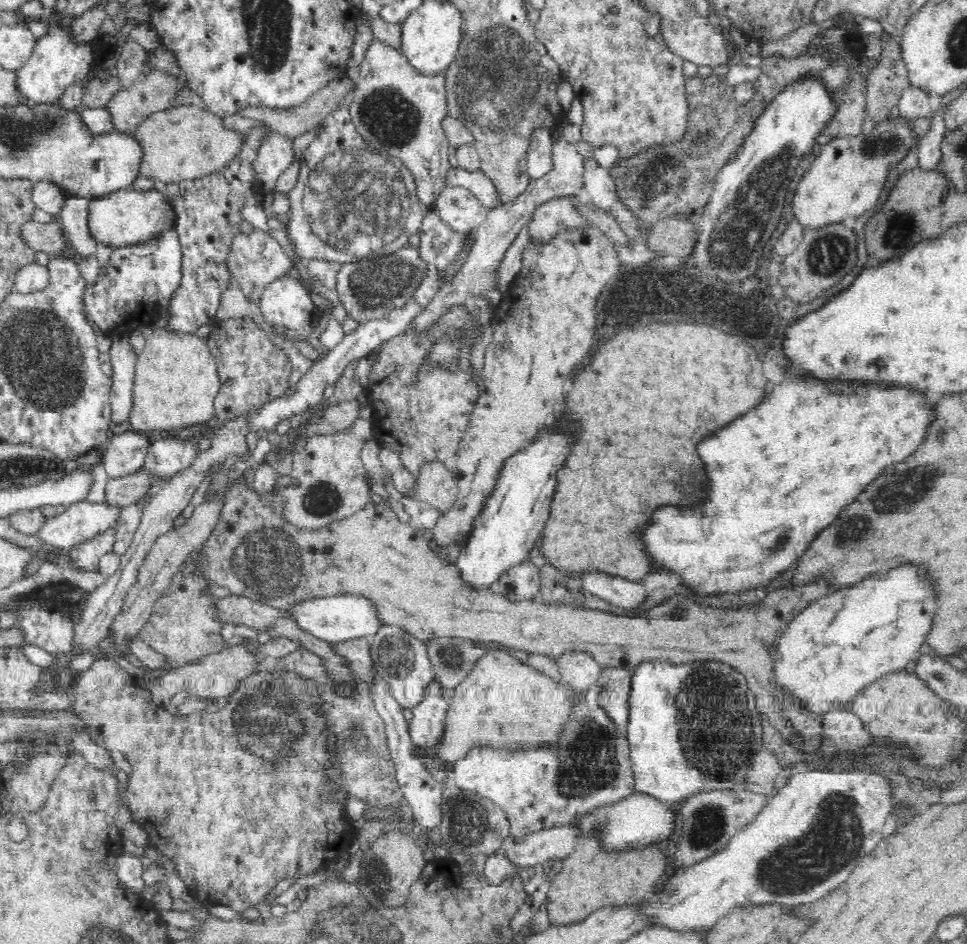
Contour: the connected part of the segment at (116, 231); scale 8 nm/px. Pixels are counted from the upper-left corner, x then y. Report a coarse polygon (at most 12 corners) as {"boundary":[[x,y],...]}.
{"boundary":[[130,188],[91,200],[98,243],[122,248],[175,229],[164,192]]}

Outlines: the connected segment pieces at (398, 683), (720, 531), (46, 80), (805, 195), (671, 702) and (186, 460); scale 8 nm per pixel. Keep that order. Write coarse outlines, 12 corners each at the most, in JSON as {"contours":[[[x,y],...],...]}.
{"contours":[[[384,623],[370,658],[404,710],[434,676],[426,642]],[[788,376],[642,538],[762,593],[926,439],[920,389]],[[50,21],[15,71],[28,104],[58,101],[101,58],[103,41],[74,44]],[[886,114],[817,147],[792,210],[804,228],[862,216],[920,143]],[[643,661],[636,792],[676,806],[746,782],[756,696],[722,661]],[[155,437],[144,467],[166,481],[185,469],[196,441]]]}

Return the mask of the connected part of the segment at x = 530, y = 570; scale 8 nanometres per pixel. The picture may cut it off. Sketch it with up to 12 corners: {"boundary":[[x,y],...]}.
{"boundary":[[529,557],[495,589],[510,600],[538,598],[540,567]]}

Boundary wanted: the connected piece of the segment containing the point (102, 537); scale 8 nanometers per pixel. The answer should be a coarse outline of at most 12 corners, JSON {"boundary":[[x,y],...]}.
{"boundary":[[108,530],[66,552],[70,569],[98,570],[113,550],[116,530]]}

